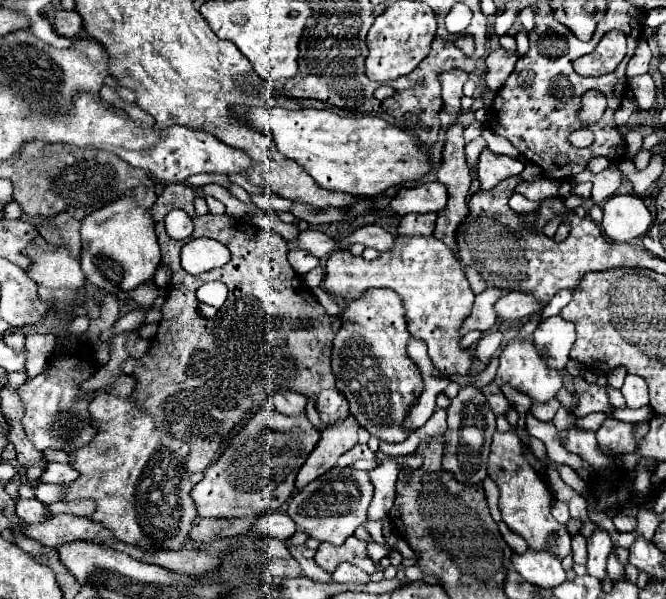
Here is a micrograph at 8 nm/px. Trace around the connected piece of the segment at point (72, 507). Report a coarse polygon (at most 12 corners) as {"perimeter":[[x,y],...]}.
{"perimeter":[[92,499],[58,501],[50,513],[90,517],[96,509]]}

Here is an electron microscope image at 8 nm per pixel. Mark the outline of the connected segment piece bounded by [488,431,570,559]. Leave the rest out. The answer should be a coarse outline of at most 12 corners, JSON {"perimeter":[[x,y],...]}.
{"perimeter":[[494,433],[488,477],[528,547],[570,553],[552,493],[514,433]]}

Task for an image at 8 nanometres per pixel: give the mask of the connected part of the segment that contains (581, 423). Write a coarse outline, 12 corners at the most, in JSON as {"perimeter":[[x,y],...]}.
{"perimeter":[[602,413],[576,419],[576,427],[596,433],[606,421]]}

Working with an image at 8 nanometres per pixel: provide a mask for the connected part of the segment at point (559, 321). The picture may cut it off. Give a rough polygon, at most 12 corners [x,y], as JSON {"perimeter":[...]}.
{"perimeter":[[560,315],[544,319],[534,343],[548,367],[562,371],[576,341]]}

